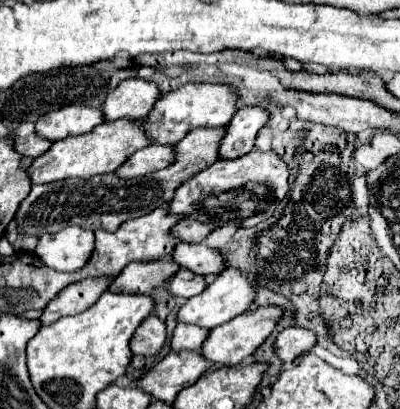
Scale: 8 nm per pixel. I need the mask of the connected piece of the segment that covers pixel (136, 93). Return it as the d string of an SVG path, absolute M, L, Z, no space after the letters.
M127 78L123 80L105 100L103 112L105 120L117 118L145 118L155 106L161 90L155 82L147 82L143 78Z

